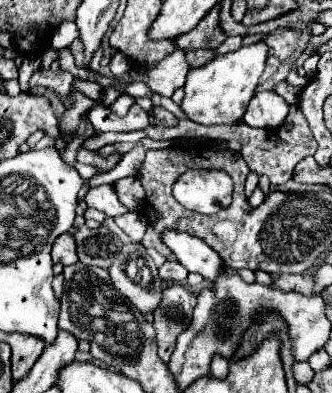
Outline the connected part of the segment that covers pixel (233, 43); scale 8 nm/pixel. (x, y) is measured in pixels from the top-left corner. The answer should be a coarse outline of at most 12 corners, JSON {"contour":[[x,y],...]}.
{"contour":[[241,36],[227,38],[215,48],[215,56],[241,48]]}

